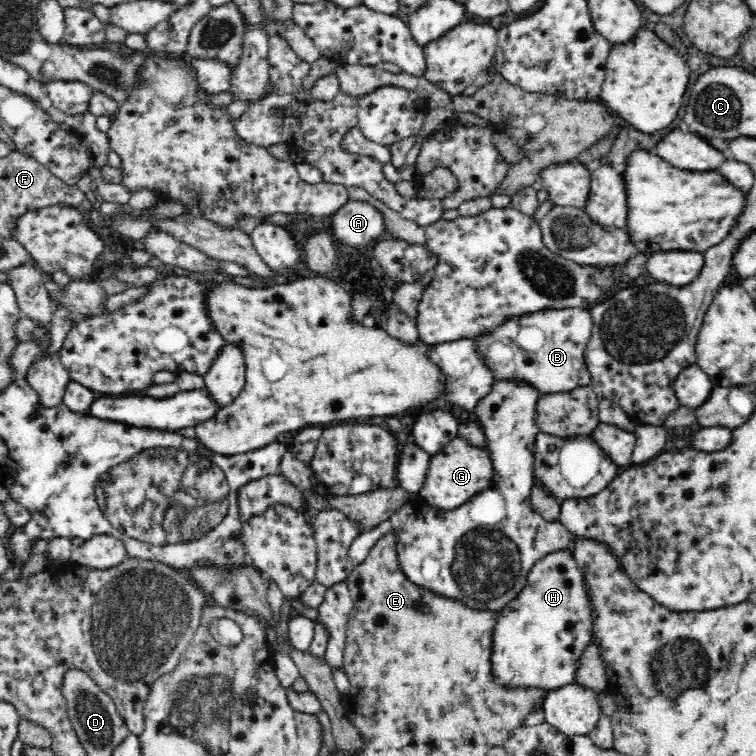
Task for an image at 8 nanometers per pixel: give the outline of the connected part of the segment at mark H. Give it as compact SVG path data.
M572 548L548 553L530 568L526 586L518 592L518 596L498 612L491 656L495 681L501 686L530 686L546 691L572 684L580 668L582 653L593 642L593 636L591 598Z

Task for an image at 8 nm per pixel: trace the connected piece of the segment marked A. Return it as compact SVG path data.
M348 200L332 217L332 228L337 243L366 246L378 240L385 230L382 213L365 200Z

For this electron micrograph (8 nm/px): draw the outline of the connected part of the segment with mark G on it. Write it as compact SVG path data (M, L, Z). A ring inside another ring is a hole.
M453 438L440 452L431 456L423 487L418 495L428 504L442 510L454 510L473 496L488 490L494 481L492 457L486 448L478 448L465 438Z

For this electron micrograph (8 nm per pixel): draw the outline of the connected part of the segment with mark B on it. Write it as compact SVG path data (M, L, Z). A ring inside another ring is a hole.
M586 309L542 310L514 318L475 339L479 352L485 358L488 368L494 372L496 380L526 381L542 395L547 395L590 385L585 350L593 326L592 314Z

